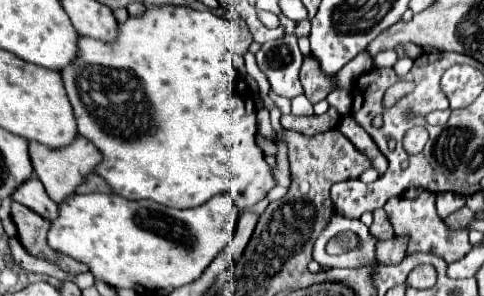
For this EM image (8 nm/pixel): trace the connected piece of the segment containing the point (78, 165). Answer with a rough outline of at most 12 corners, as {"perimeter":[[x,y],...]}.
{"perimeter":[[81,136],[67,150],[29,142],[37,178],[57,204],[103,160]]}

